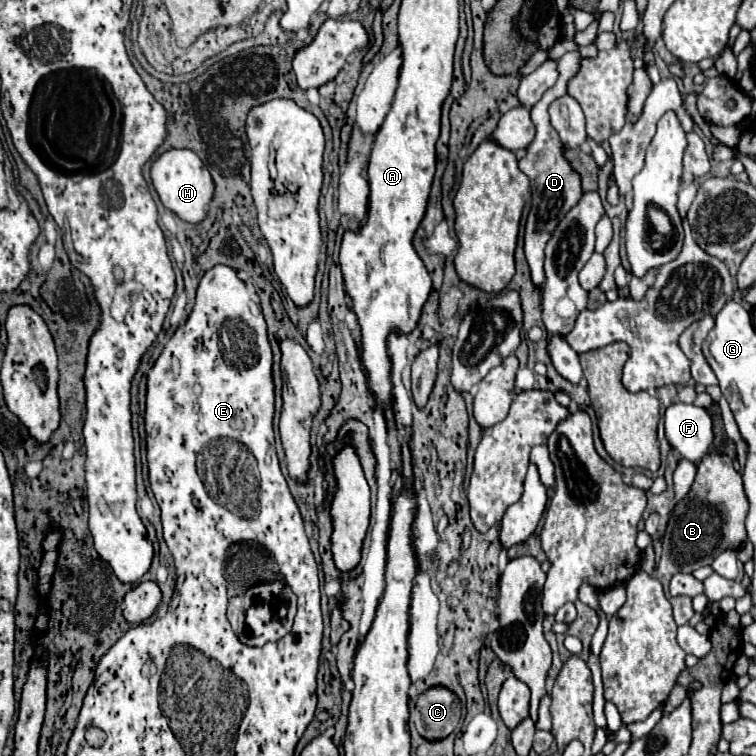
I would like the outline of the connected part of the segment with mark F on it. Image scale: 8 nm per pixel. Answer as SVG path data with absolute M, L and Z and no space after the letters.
M672 403L664 413L666 439L680 455L692 463L698 463L712 443L712 419L696 405Z

